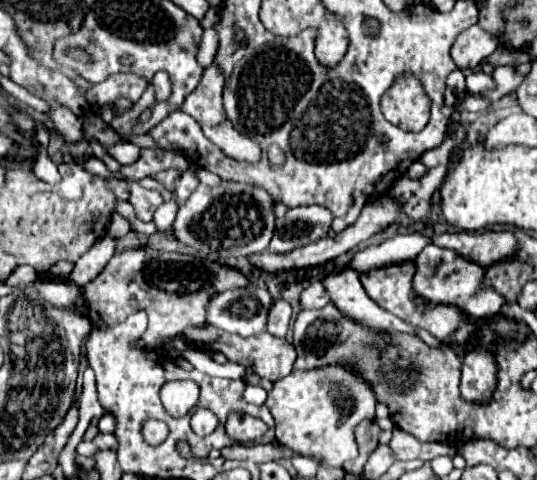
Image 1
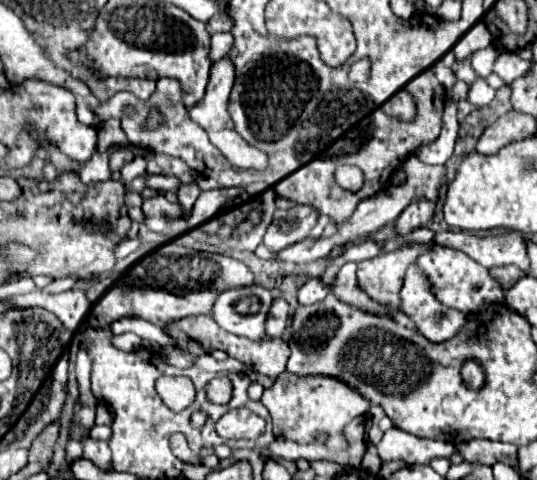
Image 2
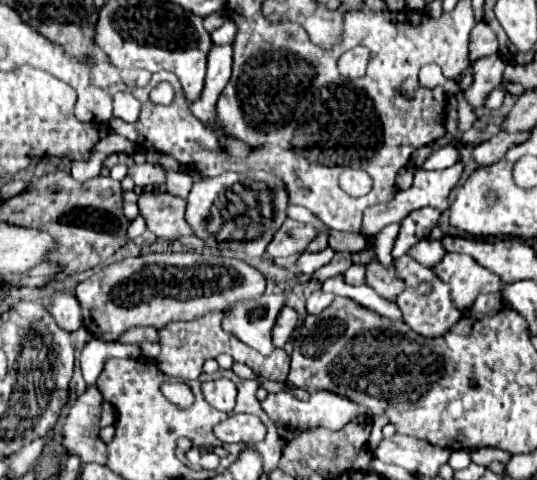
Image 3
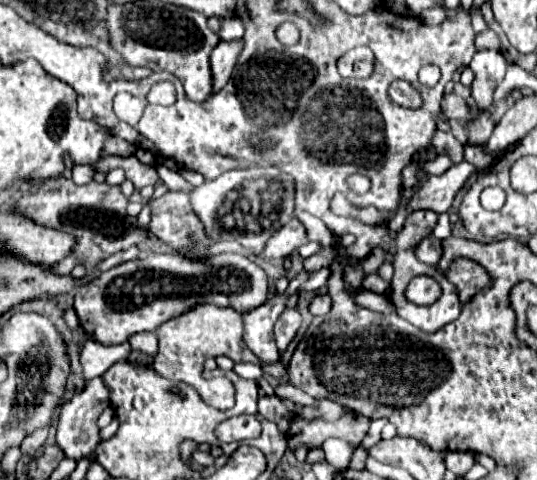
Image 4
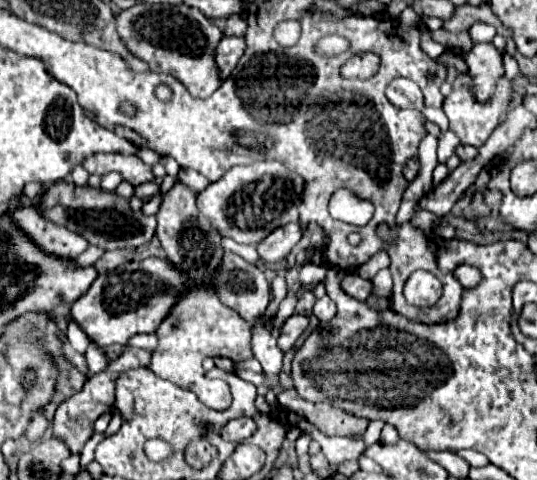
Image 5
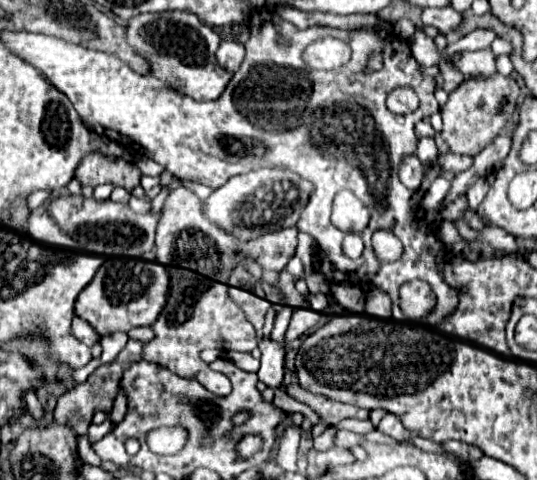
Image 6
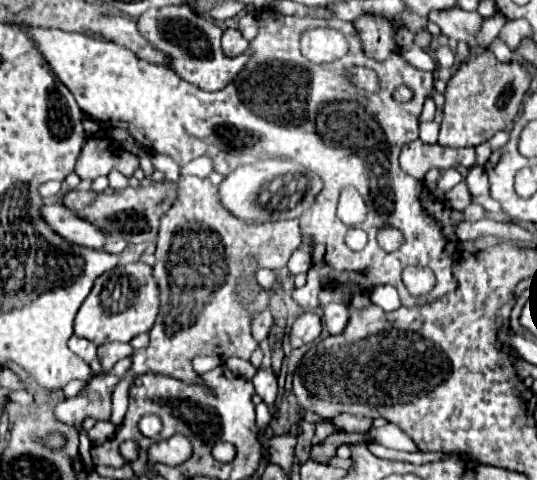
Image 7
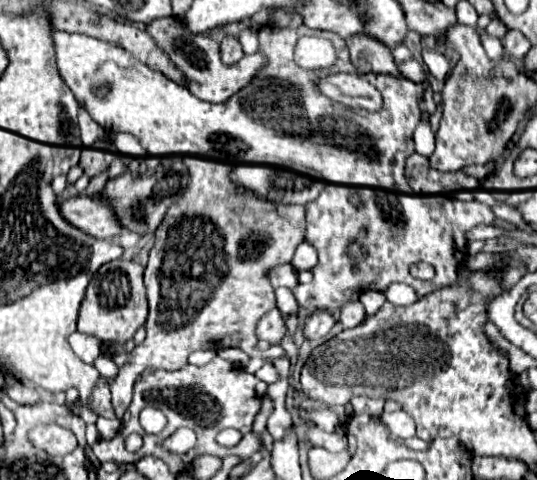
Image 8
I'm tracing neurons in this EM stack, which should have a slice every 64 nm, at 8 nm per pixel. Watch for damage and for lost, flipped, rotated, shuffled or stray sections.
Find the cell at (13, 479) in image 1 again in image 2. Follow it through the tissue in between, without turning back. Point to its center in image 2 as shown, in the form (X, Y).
(9, 462)

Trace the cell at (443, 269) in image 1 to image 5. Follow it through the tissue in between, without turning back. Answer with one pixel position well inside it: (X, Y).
(469, 276)

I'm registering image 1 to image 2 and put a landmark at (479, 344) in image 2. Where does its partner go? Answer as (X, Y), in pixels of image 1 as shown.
(481, 346)

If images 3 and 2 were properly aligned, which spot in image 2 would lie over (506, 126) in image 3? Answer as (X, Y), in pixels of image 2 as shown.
(501, 121)

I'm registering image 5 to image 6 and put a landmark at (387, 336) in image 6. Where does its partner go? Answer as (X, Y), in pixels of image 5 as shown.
(384, 349)

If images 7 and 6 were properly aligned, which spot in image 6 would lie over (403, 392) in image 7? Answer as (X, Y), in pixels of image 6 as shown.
(406, 381)

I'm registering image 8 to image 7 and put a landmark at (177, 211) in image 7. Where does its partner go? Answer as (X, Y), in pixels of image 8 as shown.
(177, 200)

